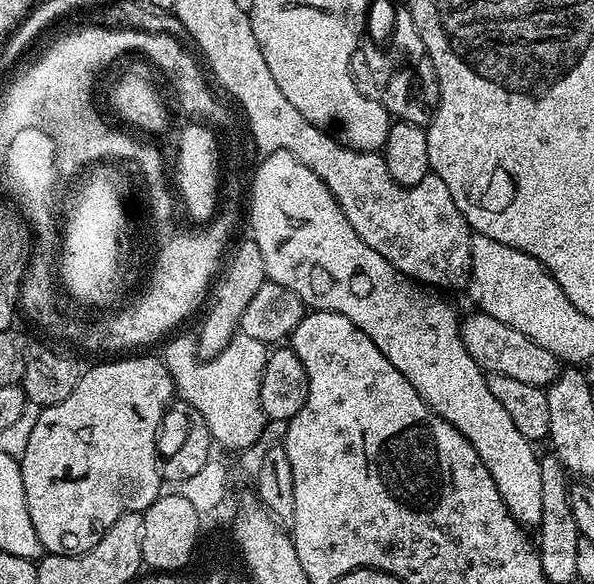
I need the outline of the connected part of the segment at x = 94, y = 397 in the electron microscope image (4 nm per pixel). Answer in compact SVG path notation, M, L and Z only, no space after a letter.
M147 353L137 362L90 369L66 401L41 410L26 453L19 456L22 489L26 489L26 509L34 521L34 533L50 555L81 555L94 545L122 517L131 511L145 511L161 495L162 467L156 453L156 434L166 408L173 402L170 373L159 358Z

